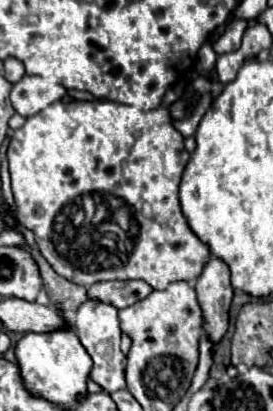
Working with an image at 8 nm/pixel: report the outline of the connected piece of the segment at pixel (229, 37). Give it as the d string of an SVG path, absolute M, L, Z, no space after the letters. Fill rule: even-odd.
M239 18L229 20L225 34L213 44L213 50L217 52L217 56L237 50L241 46L241 38L243 38L245 28L247 28L247 22L245 20L239 20Z

